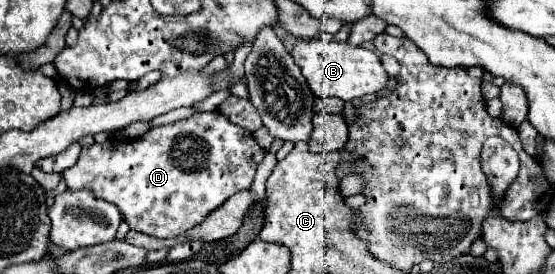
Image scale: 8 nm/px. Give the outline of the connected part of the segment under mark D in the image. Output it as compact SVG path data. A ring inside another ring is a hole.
M212 111L212 113L198 113L198 115L194 115L194 117L188 117L188 119L170 123L170 125L156 127L156 129L144 133L140 139L108 139L108 141L102 143L102 145L94 143L94 145L90 145L88 149L84 149L84 151L80 153L76 165L70 167L70 169L66 169L66 171L62 173L62 177L64 177L66 185L68 185L68 189L72 189L72 191L76 191L76 189L88 189L88 191L92 191L98 199L104 199L104 201L108 201L108 203L114 203L114 205L120 209L120 213L124 215L124 219L130 223L130 229L136 229L136 231L146 233L146 235L152 235L152 237L174 237L174 235L178 235L178 233L188 231L188 227L198 225L210 211L214 211L216 207L220 207L226 199L230 199L230 197L236 195L238 191L250 189L250 185L252 185L252 181L254 181L254 175L256 175L256 167L260 165L260 161L264 159L264 155L266 155L266 151L256 143L256 139L252 137L250 131L246 131L246 129L234 125L234 123L228 123L226 117L222 117L218 111Z

